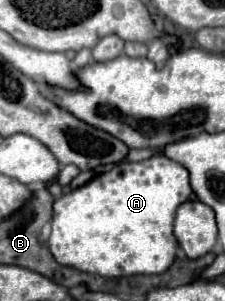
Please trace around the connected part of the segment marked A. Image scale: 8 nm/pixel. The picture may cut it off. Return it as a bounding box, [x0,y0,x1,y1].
[47,156,191,276]

